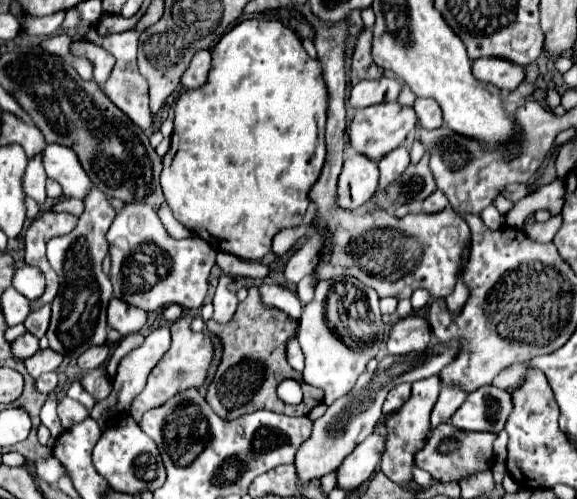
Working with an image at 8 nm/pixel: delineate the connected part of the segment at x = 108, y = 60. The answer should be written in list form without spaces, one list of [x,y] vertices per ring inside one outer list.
[[[75,42],[73,44],[73,56],[85,56],[95,64],[95,82],[99,86],[105,84],[105,80],[109,78],[113,66],[115,66],[113,54],[109,54],[107,50],[103,50],[97,44],[91,44],[91,42]]]

